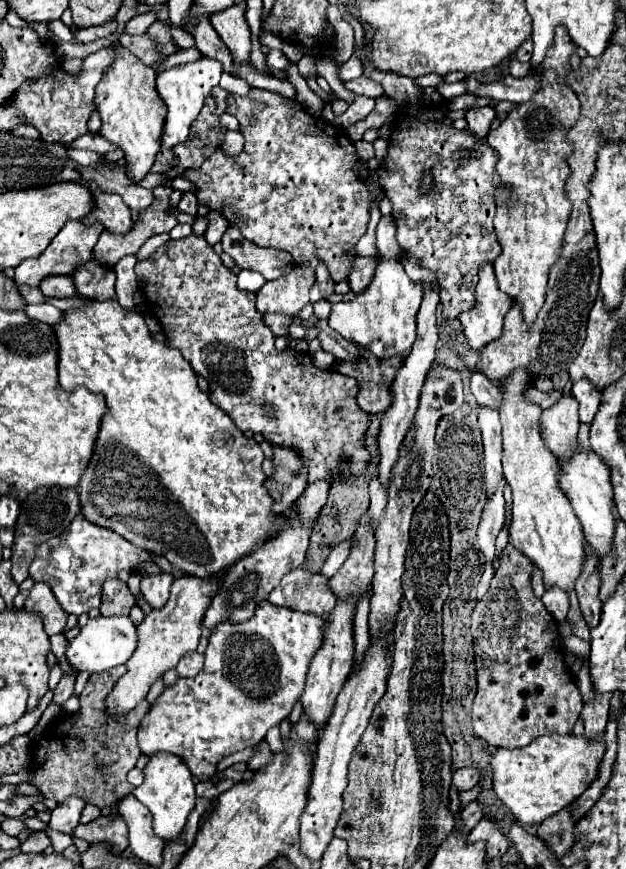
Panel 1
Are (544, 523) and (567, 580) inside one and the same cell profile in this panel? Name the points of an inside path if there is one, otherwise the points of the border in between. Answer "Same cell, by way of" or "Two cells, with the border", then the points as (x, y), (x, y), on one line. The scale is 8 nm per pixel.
Same cell, by way of (544, 536), (547, 553)

